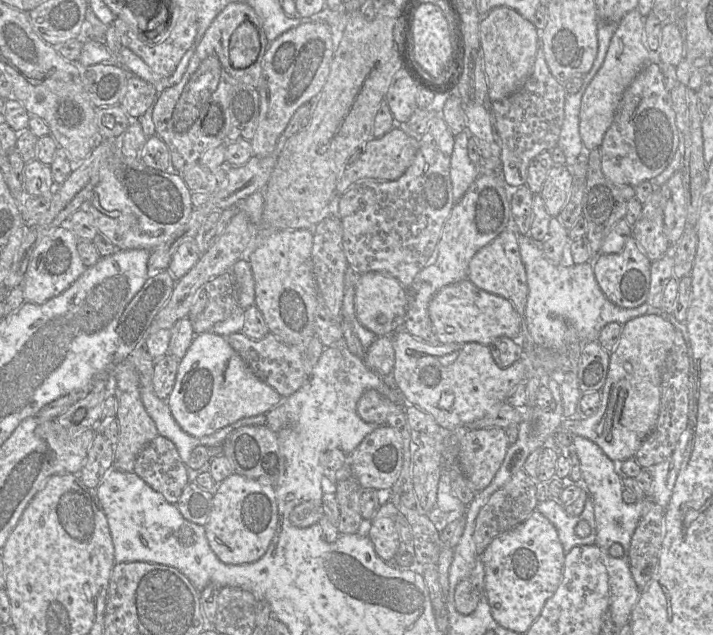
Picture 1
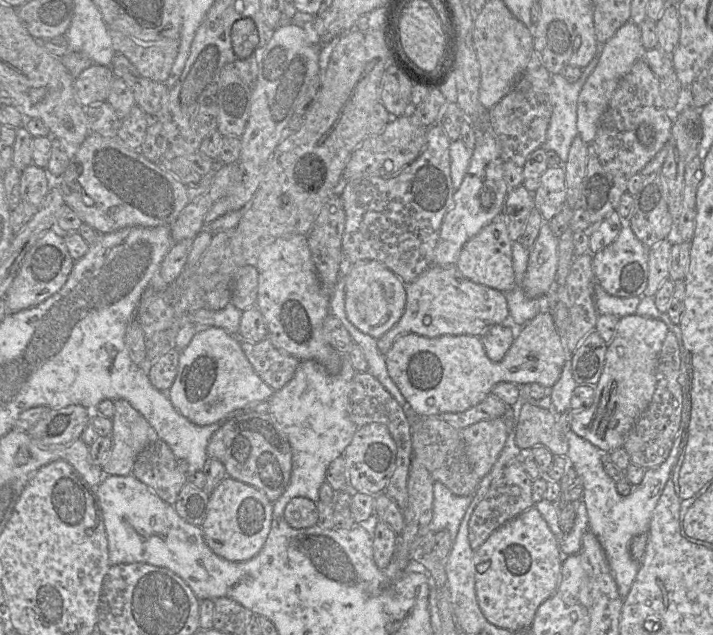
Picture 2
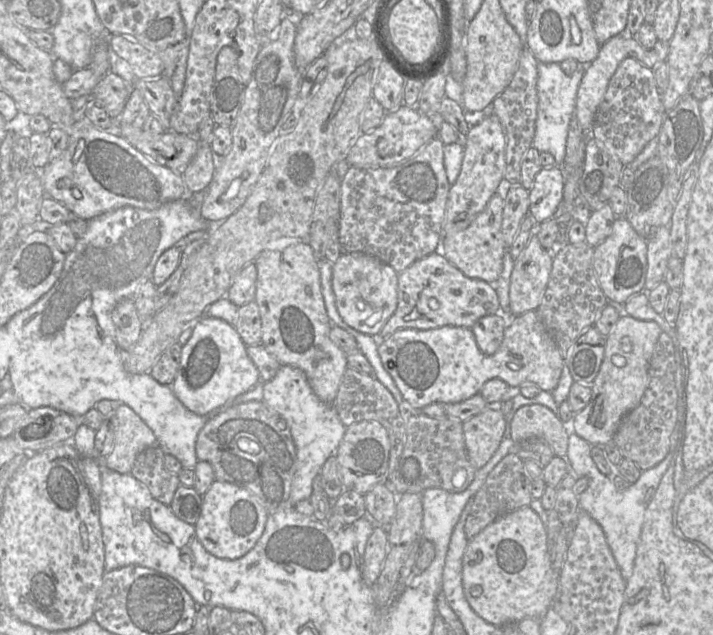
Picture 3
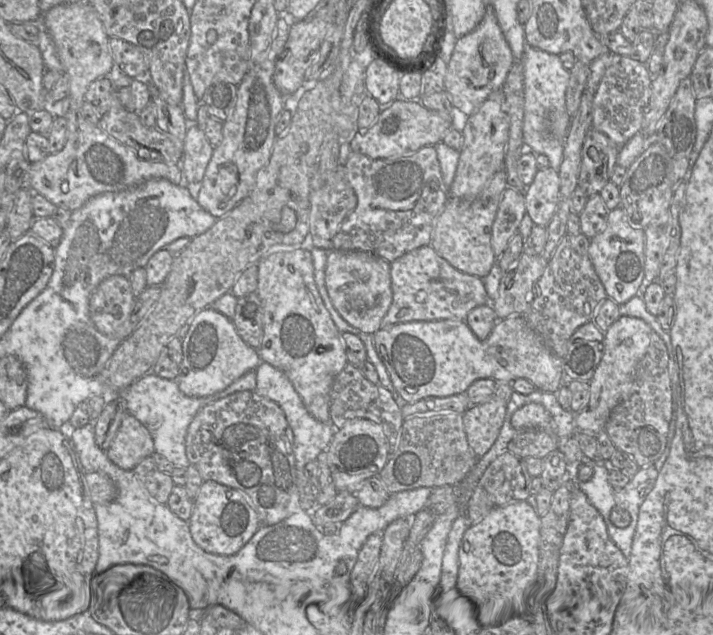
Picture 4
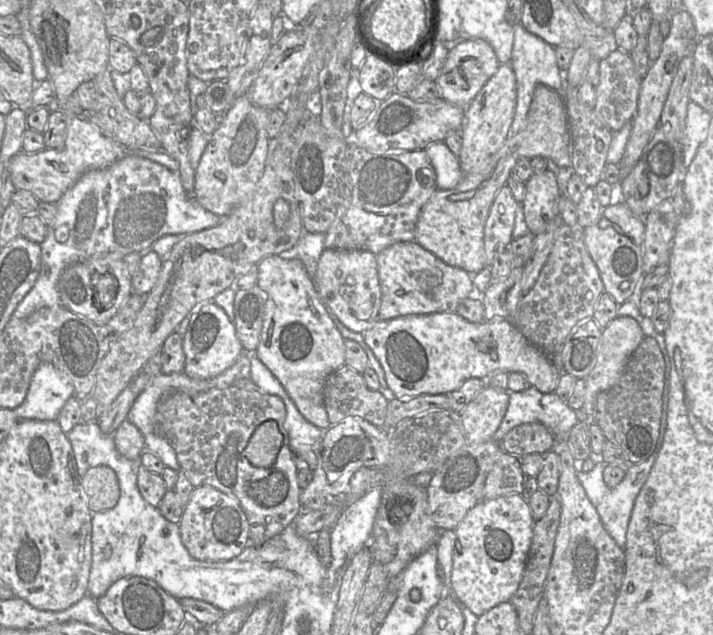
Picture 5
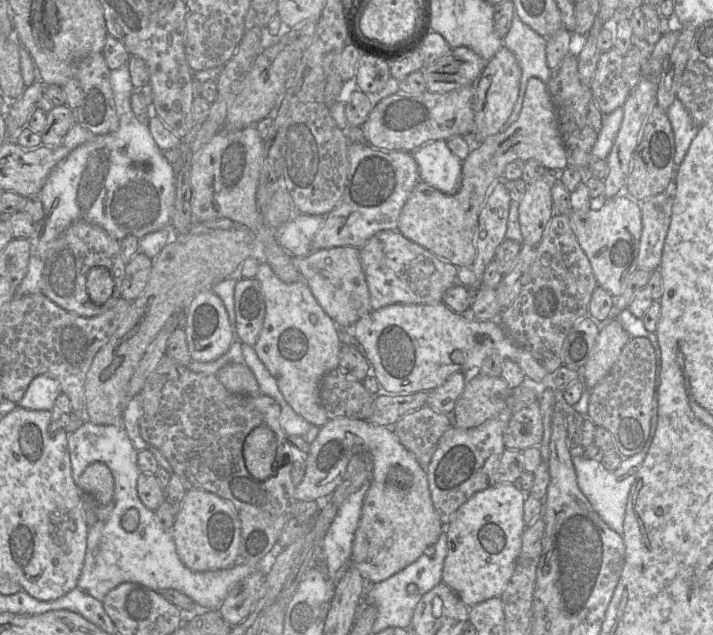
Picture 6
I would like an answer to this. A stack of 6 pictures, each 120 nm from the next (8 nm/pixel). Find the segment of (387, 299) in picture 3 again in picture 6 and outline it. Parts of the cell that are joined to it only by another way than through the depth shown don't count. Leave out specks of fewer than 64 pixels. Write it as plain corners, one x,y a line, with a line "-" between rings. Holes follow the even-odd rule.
341,246
312,251
306,257
292,255
292,262
317,302
337,326
352,330
352,326
372,310
358,248

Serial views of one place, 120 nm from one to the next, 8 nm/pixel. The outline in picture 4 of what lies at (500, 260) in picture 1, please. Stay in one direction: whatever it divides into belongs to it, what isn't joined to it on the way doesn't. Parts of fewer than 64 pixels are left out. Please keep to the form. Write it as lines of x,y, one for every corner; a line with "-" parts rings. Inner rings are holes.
501,169
475,199
449,197
434,224
430,246
457,270
480,278
486,277
497,262
491,245
492,225
507,187
507,175
505,170

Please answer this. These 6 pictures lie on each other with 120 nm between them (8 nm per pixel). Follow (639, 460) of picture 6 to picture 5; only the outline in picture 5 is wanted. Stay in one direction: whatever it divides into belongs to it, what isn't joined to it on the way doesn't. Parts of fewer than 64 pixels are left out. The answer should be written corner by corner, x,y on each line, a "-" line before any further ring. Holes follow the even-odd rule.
663,403
662,411
662,428
654,452
647,460
638,464
631,465
627,469
624,479
616,487
610,488
604,481
604,469
605,466
608,464
603,461
602,454
601,458
599,458
599,461
595,464
594,468
590,472
584,472
582,468
581,471
577,472
577,476
581,484
583,485
588,498
596,508
604,528
613,537
616,543
622,548
625,548
626,546
628,525
632,516
632,511
635,505
636,498
641,488
646,483
650,471
657,459
657,456
663,444
668,418
668,413
667,411
665,411
665,403

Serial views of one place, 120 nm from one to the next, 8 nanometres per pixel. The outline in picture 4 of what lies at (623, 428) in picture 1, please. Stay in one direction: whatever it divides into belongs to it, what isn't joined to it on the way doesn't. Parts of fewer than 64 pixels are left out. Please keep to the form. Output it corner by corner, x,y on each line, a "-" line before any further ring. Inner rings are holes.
620,316
605,332
603,356
589,382
590,396
588,404
575,413
577,430
597,435
605,430
612,409
634,392
635,372
638,362
644,356
650,344
651,326
643,319

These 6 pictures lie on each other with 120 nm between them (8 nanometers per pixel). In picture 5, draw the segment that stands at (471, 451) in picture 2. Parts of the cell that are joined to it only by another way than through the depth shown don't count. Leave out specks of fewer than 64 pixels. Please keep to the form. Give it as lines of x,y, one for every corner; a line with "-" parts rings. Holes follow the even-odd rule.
486,385
460,412
468,443
493,439
507,411
509,394
508,390

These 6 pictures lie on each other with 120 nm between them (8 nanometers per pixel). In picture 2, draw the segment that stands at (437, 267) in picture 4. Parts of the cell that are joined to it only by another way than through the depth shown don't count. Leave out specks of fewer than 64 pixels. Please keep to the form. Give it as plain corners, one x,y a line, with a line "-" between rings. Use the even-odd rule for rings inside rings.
432,264
413,282
406,285
406,306
399,321
377,339
377,348
385,356
396,338
415,333
434,338
442,335
481,336
491,326
509,318
505,293
465,278
455,265

